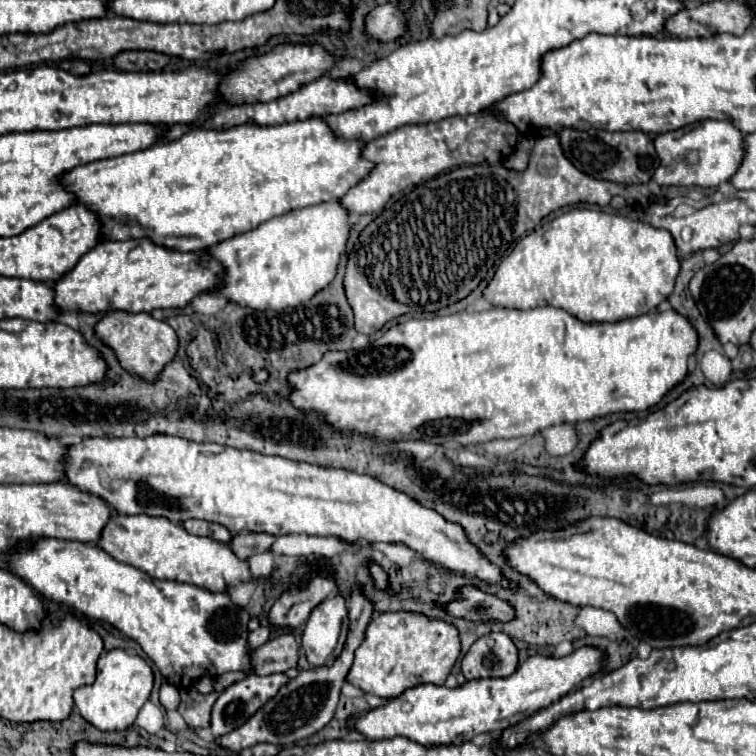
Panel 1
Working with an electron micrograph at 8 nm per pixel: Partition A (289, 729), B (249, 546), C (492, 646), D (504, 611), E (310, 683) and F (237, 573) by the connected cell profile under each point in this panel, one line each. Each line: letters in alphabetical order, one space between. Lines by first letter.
A E
B
C
D
F

